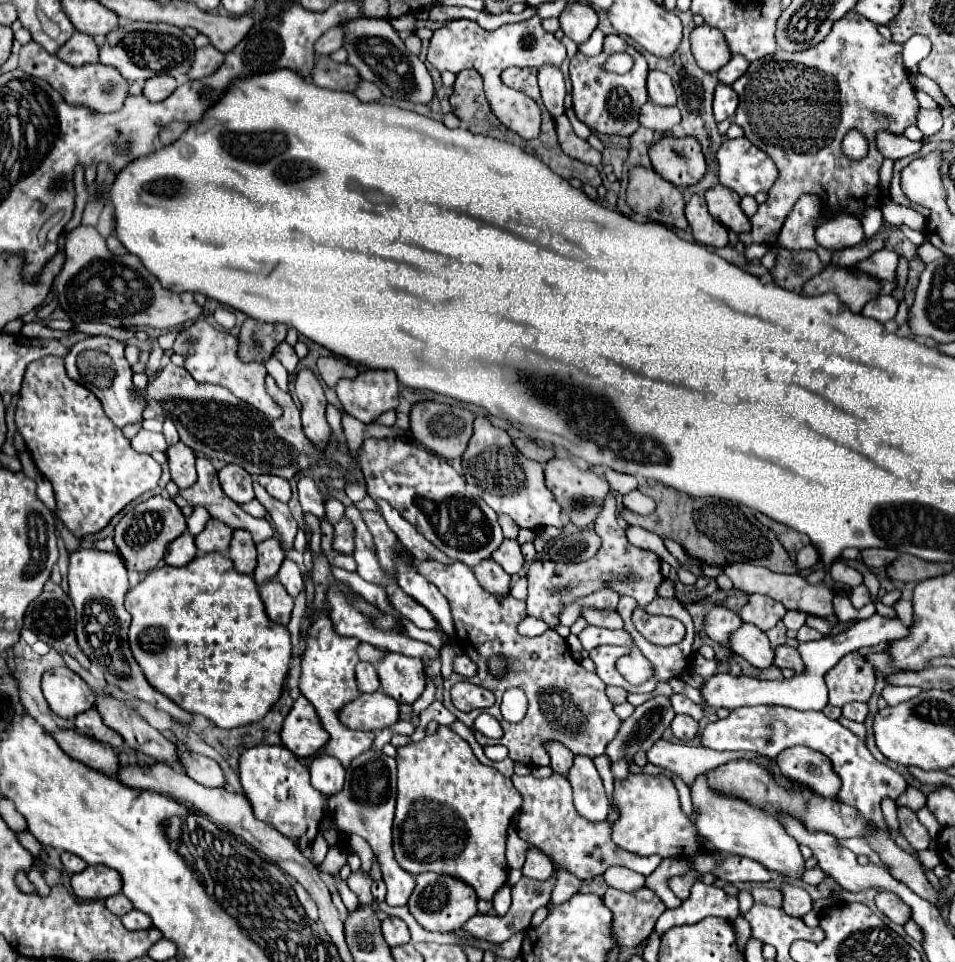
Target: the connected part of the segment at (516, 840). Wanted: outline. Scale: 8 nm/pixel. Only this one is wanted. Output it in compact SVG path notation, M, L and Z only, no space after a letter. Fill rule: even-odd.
M508 830L509 837L507 837L506 843L506 860L509 869L521 869L523 863L525 863L525 853L529 851L529 847L533 847L531 843L527 843L519 837L517 830Z

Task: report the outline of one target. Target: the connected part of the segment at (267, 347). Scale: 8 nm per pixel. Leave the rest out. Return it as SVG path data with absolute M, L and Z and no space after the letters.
M247 319L239 333L239 357L243 361L263 363L273 355L273 349L285 341L287 325L261 323L255 319Z

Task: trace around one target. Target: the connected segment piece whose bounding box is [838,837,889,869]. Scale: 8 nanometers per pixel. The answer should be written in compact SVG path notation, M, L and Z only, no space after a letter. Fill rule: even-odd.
M867 837L841 839L838 840L838 843L841 843L841 845L843 845L843 847L847 847L847 849L851 849L857 857L859 857L859 855L865 855L865 857L869 859L869 863L873 863L873 865L877 865L877 867L883 867L883 869L889 869L889 867L879 859L879 855L877 855L877 853L873 853L873 849L871 849L871 845L869 845Z

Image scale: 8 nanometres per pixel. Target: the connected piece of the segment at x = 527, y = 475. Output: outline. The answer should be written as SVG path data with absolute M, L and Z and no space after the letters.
M487 417L475 419L473 437L461 455L463 459L463 475L467 483L475 485L479 497L495 511L509 515L523 529L541 529L547 525L561 527L561 507L557 505L553 493L545 487L543 465L527 459L517 453L507 431L497 429L489 423Z

